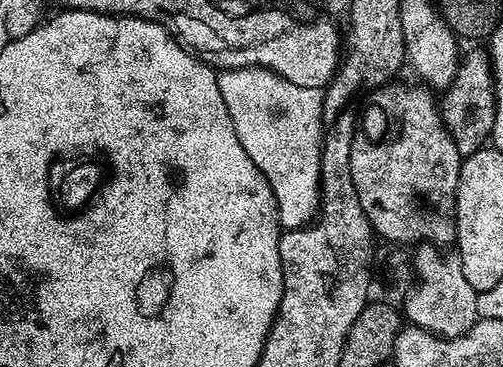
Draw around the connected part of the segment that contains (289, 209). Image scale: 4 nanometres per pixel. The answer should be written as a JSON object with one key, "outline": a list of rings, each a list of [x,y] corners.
{"outline":[[[221,70],[216,77],[218,89],[222,89],[222,101],[226,101],[226,109],[230,109],[230,117],[234,121],[234,133],[238,133],[242,149],[246,149],[246,157],[250,157],[250,161],[258,165],[258,169],[268,178],[268,184],[272,186],[281,228],[284,231],[296,231],[300,227],[306,227],[316,218],[320,205],[320,150],[324,148],[326,134],[324,92],[303,89],[276,91],[275,78],[240,79],[240,77],[242,77],[240,71],[225,70]]]}

